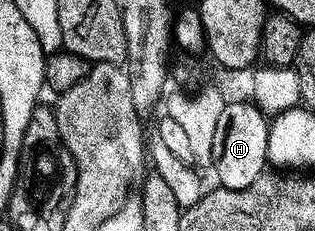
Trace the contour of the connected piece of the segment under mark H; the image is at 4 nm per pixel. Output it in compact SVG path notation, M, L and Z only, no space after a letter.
M246 102L246 104L226 103L223 114L219 118L219 127L215 129L215 154L213 155L212 171L217 172L220 187L227 190L247 190L247 186L255 186L259 178L270 167L268 158L268 138L271 120L266 116L256 104Z

